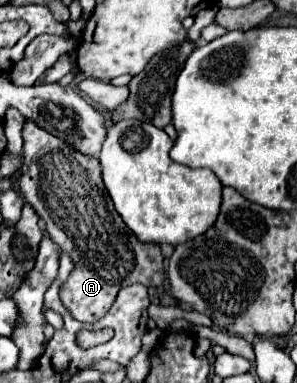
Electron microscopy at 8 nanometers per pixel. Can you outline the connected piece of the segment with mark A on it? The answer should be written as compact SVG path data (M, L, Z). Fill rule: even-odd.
M33 121L23 125L23 141L25 165L19 177L19 191L43 219L47 235L75 263L59 293L69 313L81 323L95 323L109 311L119 289L133 283L145 287L163 285L165 269L159 245L141 243L123 223L103 185L99 159L83 155Z

